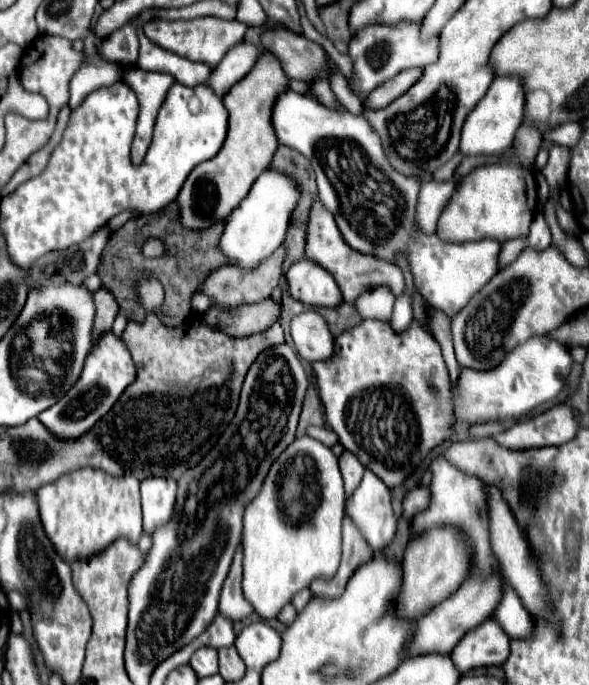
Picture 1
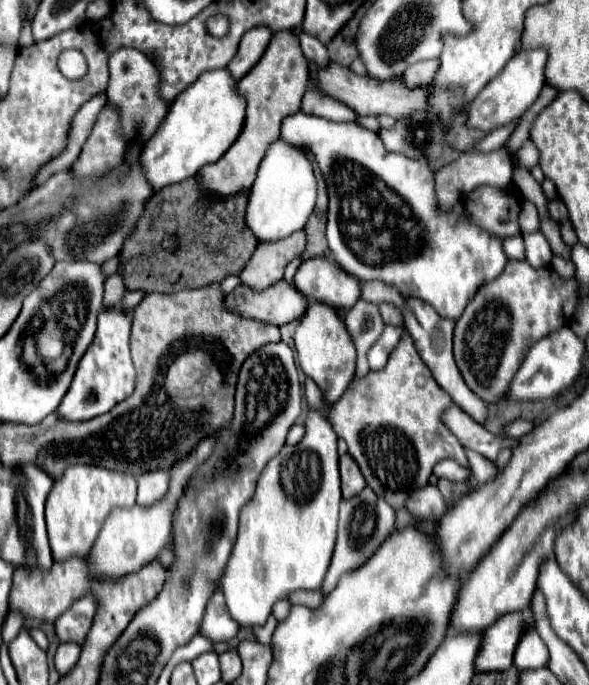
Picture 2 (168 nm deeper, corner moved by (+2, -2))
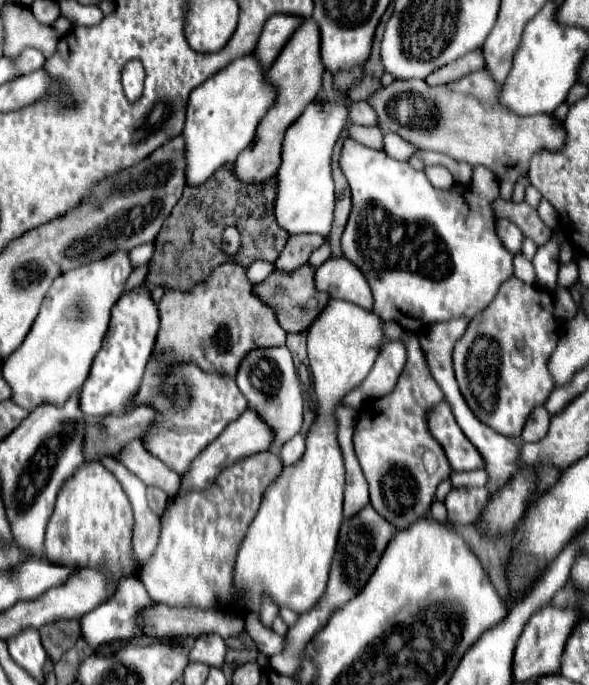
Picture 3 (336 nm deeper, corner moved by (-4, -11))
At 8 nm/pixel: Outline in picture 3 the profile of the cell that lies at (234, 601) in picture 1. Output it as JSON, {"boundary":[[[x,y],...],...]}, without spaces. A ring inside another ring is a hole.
{"boundary":[[[202,634],[194,640],[190,650],[190,662],[202,662],[208,666],[222,666],[226,656],[226,642],[218,634]]]}

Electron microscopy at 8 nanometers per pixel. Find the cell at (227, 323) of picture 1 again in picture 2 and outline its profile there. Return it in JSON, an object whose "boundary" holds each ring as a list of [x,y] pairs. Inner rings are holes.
{"boundary":[[[282,279],[264,291],[254,291],[246,285],[240,285],[230,295],[226,295],[226,305],[244,317],[280,327],[300,319],[306,311],[308,301],[294,287],[294,283]]]}

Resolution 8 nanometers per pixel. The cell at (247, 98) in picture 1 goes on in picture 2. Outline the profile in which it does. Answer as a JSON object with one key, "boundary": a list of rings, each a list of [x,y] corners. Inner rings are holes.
{"boundary":[[[292,31],[274,33],[262,59],[254,65],[254,69],[248,75],[244,75],[238,81],[238,91],[248,101],[246,119],[244,119],[246,123],[244,123],[240,137],[236,139],[234,147],[224,153],[224,157],[220,157],[216,163],[202,167],[202,171],[198,173],[200,183],[210,193],[230,195],[230,193],[242,191],[244,187],[248,187],[248,189],[252,187],[258,165],[260,165],[268,145],[272,141],[276,141],[276,137],[280,137],[282,119],[300,111],[302,95],[308,89],[308,77],[310,77],[310,63],[306,61],[306,57],[300,49],[298,35]]]}

